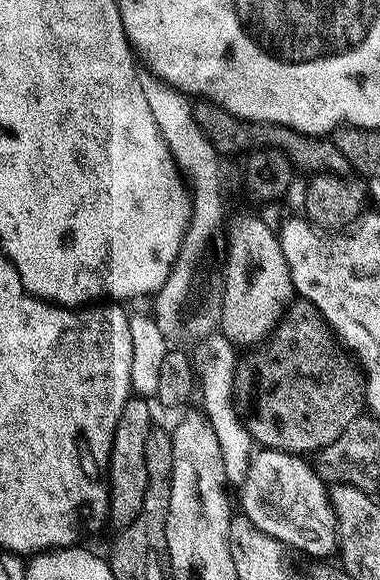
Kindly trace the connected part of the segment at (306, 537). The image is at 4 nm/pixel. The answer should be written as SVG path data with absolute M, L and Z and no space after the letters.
M259 448L251 456L248 475L240 482L240 489L241 512L257 529L282 542L283 546L290 548L291 545L314 557L322 557L318 559L326 559L337 550L338 535L328 485L318 477L305 456Z

